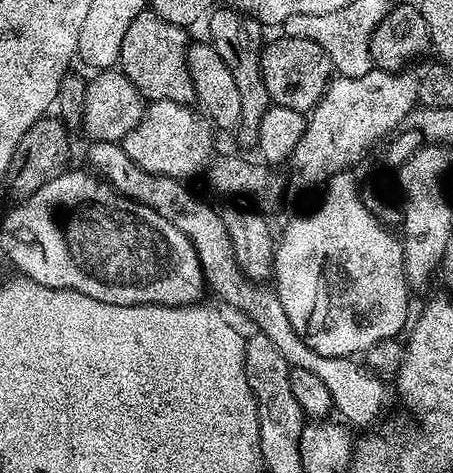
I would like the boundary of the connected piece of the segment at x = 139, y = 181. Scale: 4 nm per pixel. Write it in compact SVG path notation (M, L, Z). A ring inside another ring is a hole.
M93 141L87 146L88 161L91 172L107 181L112 188L140 204L158 211L162 219L174 223L186 239L194 247L204 272L204 284L212 289L232 309L241 309L250 320L256 324L255 328L274 339L274 347L282 351L289 366L306 371L314 371L322 383L326 383L332 396L332 403L337 414L345 417L343 420L349 426L372 425L380 417L384 404L388 401L388 389L384 386L385 378L377 375L368 368L367 364L350 357L327 357L318 355L308 346L307 340L290 323L286 311L282 307L280 297L275 288L267 284L252 281L240 270L238 259L234 259L234 247L230 243L230 235L226 235L226 227L222 227L222 219L215 208L211 209L200 197L195 197L187 189L185 182L179 177L167 177L146 171L126 155L123 144L115 141Z

